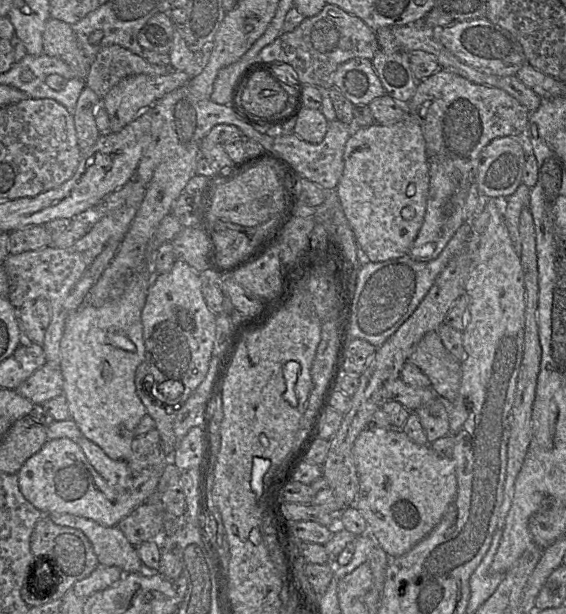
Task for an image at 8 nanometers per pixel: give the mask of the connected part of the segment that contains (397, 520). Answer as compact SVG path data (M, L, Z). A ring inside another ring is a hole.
M366 428L356 438L353 446L353 455L360 480L360 492L355 497L355 506L368 522L368 532L381 545L390 557L401 556L410 551L418 542L425 538L441 521L451 503L453 503L458 490L456 464L450 457L443 457L436 453L429 444L415 443L402 429Z

